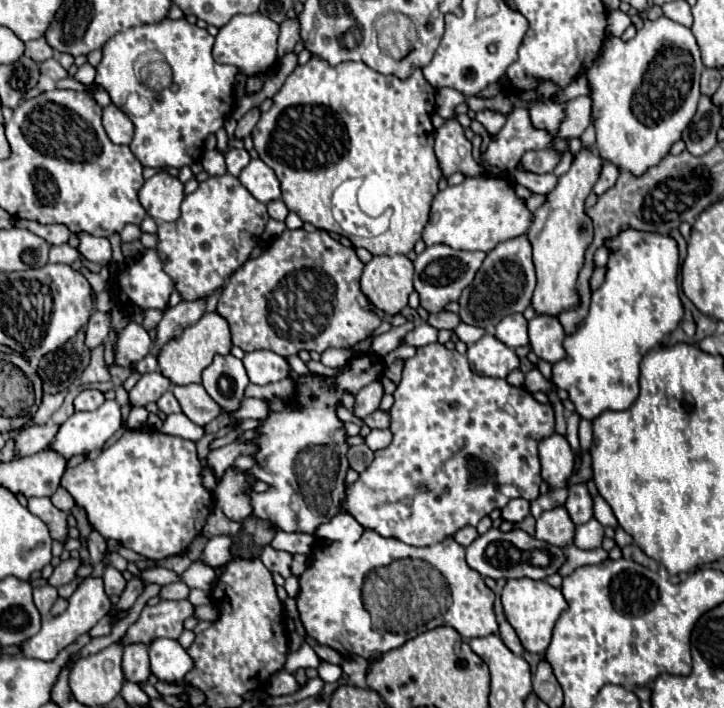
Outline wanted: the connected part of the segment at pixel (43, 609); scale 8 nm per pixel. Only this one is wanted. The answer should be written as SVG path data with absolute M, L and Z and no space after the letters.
M39 586L39 588L35 588L33 590L33 598L35 598L35 606L39 608L39 612L43 614L43 616L47 616L49 614L49 610L51 610L51 606L55 604L55 600L59 598L57 596L57 588L53 588L53 586Z

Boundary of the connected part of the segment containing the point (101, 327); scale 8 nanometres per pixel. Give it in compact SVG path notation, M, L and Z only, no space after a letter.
M99 310L89 318L89 322L87 322L87 332L89 332L89 334L93 332L93 340L91 340L91 336L87 336L87 346L89 346L89 350L95 348L95 346L99 346L99 344L103 344L109 335L109 326L111 326L111 318L109 318L107 314L99 312Z

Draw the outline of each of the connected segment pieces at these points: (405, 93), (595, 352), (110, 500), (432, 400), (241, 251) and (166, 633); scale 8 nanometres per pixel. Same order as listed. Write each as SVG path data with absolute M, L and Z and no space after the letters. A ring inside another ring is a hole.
M311 56L311 60L307 64L297 64L295 70L287 76L285 84L281 86L281 90L273 96L273 106L269 112L263 112L255 130L253 130L253 144L255 144L255 150L259 154L259 158L275 170L279 182L281 182L281 200L285 202L285 206L295 212L303 222L311 222L315 228L323 228L327 232L337 232L337 222L333 220L333 214L331 214L331 194L333 190L343 182L343 180L349 180L349 178L363 178L365 184L361 186L359 194L365 194L365 212L371 214L371 216L377 216L381 214L387 206L393 208L393 216L391 216L391 224L387 228L387 232L379 234L379 236L373 236L373 238L359 238L359 236L349 236L349 240L353 242L355 248L367 248L371 254L387 254L387 256L393 256L393 254L409 254L415 246L417 240L421 240L421 232L429 220L429 210L431 210L431 200L433 196L439 192L437 188L437 182L441 178L441 168L439 168L439 162L437 162L437 156L433 152L433 124L431 124L431 114L435 110L435 90L433 86L429 86L429 82L425 82L423 74L421 74L421 68L415 68L411 72L411 76L407 76L405 80L397 78L395 74L389 74L389 76L383 76L375 70L371 70L367 64L363 62L341 62L337 66L331 66L327 60L319 58L319 56Z
M625 230L615 240L609 240L607 246L613 250L607 262L605 282L593 292L589 314L585 324L571 336L565 338L563 346L569 360L553 364L553 384L569 392L571 402L581 418L595 420L605 410L627 410L639 394L639 362L643 356L657 348L661 340L673 332L683 318L683 304L679 300L677 272L679 272L679 254L677 242L669 236L659 234L641 234L637 230Z
M125 430L123 436L103 450L95 460L85 460L67 470L61 478L61 486L73 496L75 504L87 512L91 526L103 538L113 538L125 548L135 550L155 562L187 552L213 506L213 498L201 482L201 462L197 458L195 444L157 430Z
M437 342L417 348L417 354L403 362L403 378L393 396L395 396L395 404L391 408L393 442L387 448L377 450L373 464L365 472L361 472L359 480L353 486L347 486L347 500L345 500L343 508L349 514L353 514L353 518L357 518L357 522L361 522L363 528L377 530L385 538L397 538L411 546L431 546L435 542L441 542L445 536L453 536L459 528L463 528L467 524L477 526L477 522L483 516L491 514L495 508L503 508L513 498L535 500L539 496L541 464L539 464L539 456L537 456L537 446L543 438L551 436L553 428L555 428L553 408L549 404L537 402L525 388L515 388L515 386L507 384L505 380L475 374L469 368L469 362L465 356L461 356L457 350L447 350L443 344L437 344Z
M213 176L199 184L199 188L185 196L181 216L169 226L157 222L161 258L167 260L165 272L175 280L177 290L185 298L207 298L215 288L223 286L227 278L247 262L269 220L265 204L257 202L241 182L231 176Z
M163 600L155 606L145 606L139 618L129 626L129 630L119 640L127 644L151 644L157 638L179 638L183 632L183 622L193 616L195 606L189 600Z

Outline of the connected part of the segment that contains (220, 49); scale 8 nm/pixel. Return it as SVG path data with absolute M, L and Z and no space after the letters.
M259 12L237 14L223 28L219 28L219 34L215 36L215 46L213 46L213 58L219 64L235 66L245 76L267 74L279 62L277 38L279 38L279 24L275 24L271 18L265 18Z

